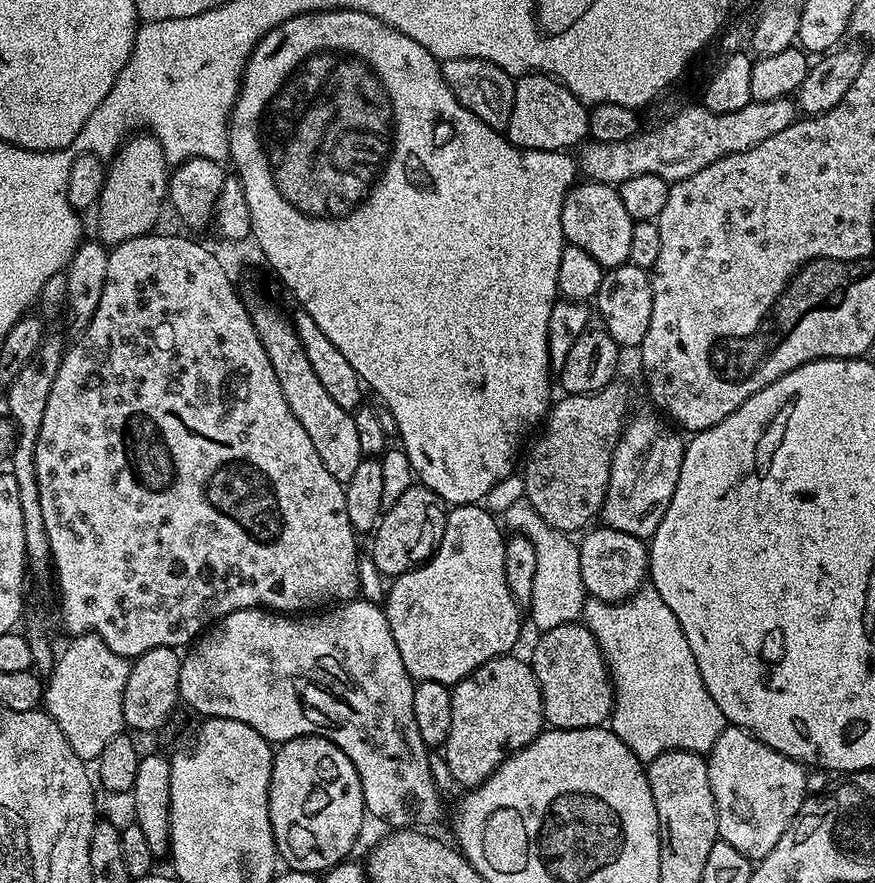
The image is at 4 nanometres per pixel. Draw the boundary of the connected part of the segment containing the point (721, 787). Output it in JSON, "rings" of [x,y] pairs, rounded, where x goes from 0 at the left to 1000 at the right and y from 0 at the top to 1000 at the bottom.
{"rings":[[[840,822],[827,823],[807,860],[822,950],[839,958],[839,963],[854,974],[863,976],[875,972],[875,967],[885,963],[889,949],[898,945],[903,931],[925,900],[925,875],[920,866],[889,854],[889,849],[880,849],[875,840]]]}

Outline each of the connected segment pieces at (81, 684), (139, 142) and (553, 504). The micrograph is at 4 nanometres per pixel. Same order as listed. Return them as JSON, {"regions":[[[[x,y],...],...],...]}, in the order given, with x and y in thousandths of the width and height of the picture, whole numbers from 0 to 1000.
{"regions":[[[[110,717],[86,720],[80,727],[56,762],[50,802],[67,818],[72,834],[91,861],[105,863],[127,836],[141,830],[141,786],[150,751],[145,744],[130,741]]],[[[152,152],[143,157],[136,172],[122,187],[114,224],[107,232],[109,266],[115,276],[131,279],[149,274],[149,270],[168,267],[177,259],[174,257],[182,251],[187,236],[190,240],[193,198],[194,187],[177,154]]],[[[701,433],[695,435],[688,442],[683,442],[679,446],[665,446],[664,448],[641,447],[641,453],[630,459],[626,463],[626,470],[621,477],[619,486],[622,490],[613,498],[613,504],[603,512],[603,522],[599,525],[599,562],[602,570],[613,579],[616,584],[624,590],[631,598],[637,598],[640,602],[650,605],[662,604],[664,600],[671,599],[678,592],[677,588],[687,583],[687,575],[690,571],[690,565],[694,562],[694,550],[698,539],[698,523],[702,519],[704,503],[709,498],[710,489],[713,488],[715,477],[719,475],[718,469],[718,439],[710,433]]]]}

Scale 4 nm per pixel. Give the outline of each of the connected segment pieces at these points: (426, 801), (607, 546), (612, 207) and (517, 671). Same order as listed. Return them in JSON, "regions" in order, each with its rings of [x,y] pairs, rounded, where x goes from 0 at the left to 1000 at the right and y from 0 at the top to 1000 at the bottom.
{"regions":[[[[408,677],[387,686],[376,687],[362,698],[366,698],[362,702],[352,702],[357,700],[318,700],[317,694],[302,689],[278,689],[271,693],[258,695],[241,708],[214,735],[215,743],[213,741],[207,750],[205,792],[210,797],[215,796],[222,805],[230,806],[230,812],[253,811],[272,818],[281,818],[287,824],[295,827],[295,831],[299,831],[299,836],[304,836],[309,840],[335,838],[342,834],[373,836],[377,840],[382,840],[386,845],[386,849],[391,849],[391,854],[395,854],[395,858],[400,858],[400,863],[414,886],[417,916],[424,923],[426,920],[432,928],[448,933],[443,935],[453,940],[485,935],[480,933],[491,932],[503,920],[505,898],[499,892],[489,871],[491,848],[488,843],[482,840],[482,831],[478,831],[478,822],[473,822],[473,809],[471,807],[473,771],[467,766],[464,754],[459,754],[459,741],[455,741],[455,732],[450,732],[450,718],[446,718],[446,709],[438,687],[434,684],[425,684],[423,681]]],[[[691,596],[680,598],[669,601],[667,613],[664,610],[661,616],[667,669],[678,680],[715,680],[741,652],[741,616],[725,605]]],[[[659,206],[649,214],[647,224],[642,229],[642,265],[646,273],[656,279],[665,279],[665,283],[670,283],[670,288],[674,288],[674,292],[679,292],[679,297],[683,297],[686,302],[691,306],[718,298],[720,292],[720,260],[723,253],[720,242],[715,242],[715,233],[711,233],[707,216],[698,208]]],[[[590,741],[567,743],[560,750],[546,754],[533,768],[517,779],[514,795],[514,831],[505,844],[505,855],[514,877],[527,894],[538,895],[560,881],[560,877],[593,847],[600,847],[611,834],[623,828],[622,801],[610,759],[602,746],[593,747]]]]}

